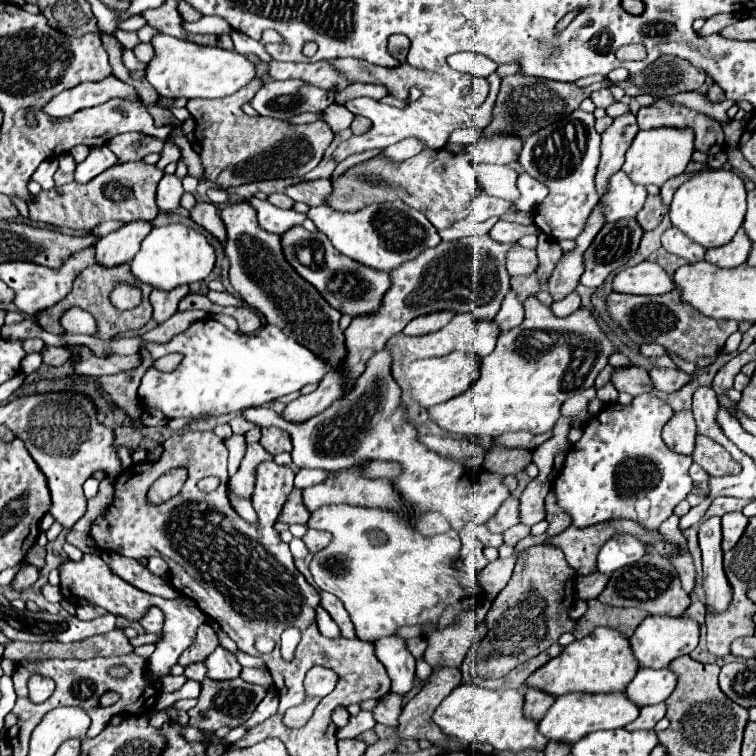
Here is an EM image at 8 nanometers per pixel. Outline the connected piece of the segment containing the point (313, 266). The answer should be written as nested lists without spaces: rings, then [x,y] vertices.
[[[294,227],[282,235],[282,247],[288,263],[306,279],[310,281],[324,299],[336,307],[340,313],[348,315],[362,315],[374,311],[380,305],[380,295],[388,291],[390,277],[364,267],[346,255],[340,255],[332,243],[322,233],[308,233],[304,227]]]

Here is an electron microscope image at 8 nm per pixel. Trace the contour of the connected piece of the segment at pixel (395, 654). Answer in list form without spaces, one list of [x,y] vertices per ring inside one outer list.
[[[386,635],[374,641],[374,651],[388,669],[388,675],[392,679],[390,691],[396,691],[398,695],[408,693],[412,689],[416,661],[406,649],[406,641],[400,635]]]

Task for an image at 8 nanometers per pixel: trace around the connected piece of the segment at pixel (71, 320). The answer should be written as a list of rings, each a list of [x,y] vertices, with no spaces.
[[[80,307],[68,309],[62,315],[60,323],[68,335],[96,335],[98,333],[98,323],[96,323],[94,315]]]

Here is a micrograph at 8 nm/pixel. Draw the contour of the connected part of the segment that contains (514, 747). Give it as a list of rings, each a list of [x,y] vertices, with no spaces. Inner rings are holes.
[[[472,683],[456,687],[434,711],[434,723],[442,729],[444,735],[456,737],[464,743],[490,743],[496,751],[524,751],[524,749],[538,749],[542,751],[548,743],[538,731],[536,721],[530,721],[522,715],[524,695],[516,689],[508,691],[490,691],[480,689]]]

